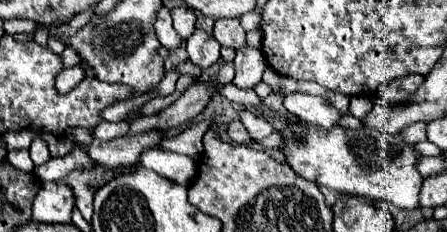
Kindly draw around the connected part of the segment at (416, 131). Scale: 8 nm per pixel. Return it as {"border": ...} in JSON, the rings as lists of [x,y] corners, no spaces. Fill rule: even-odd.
{"border":[[[416,122],[408,128],[404,128],[400,132],[400,138],[406,142],[406,144],[416,144],[416,142],[422,142],[426,140],[426,122]]]}

